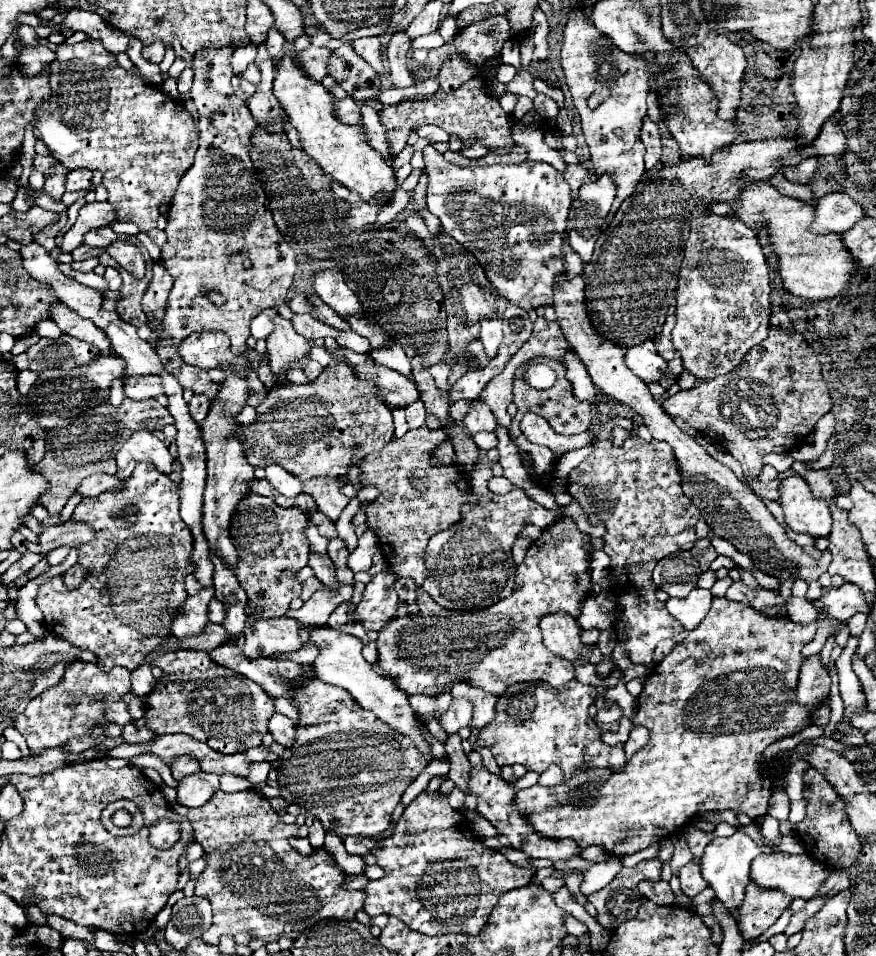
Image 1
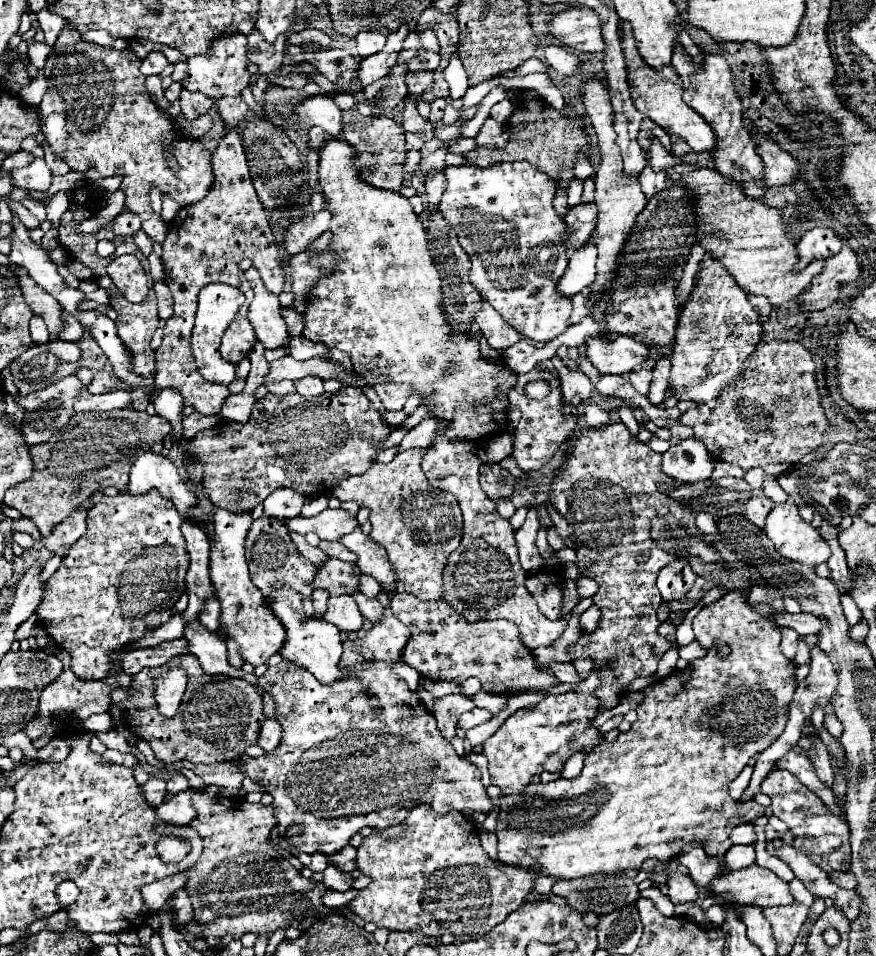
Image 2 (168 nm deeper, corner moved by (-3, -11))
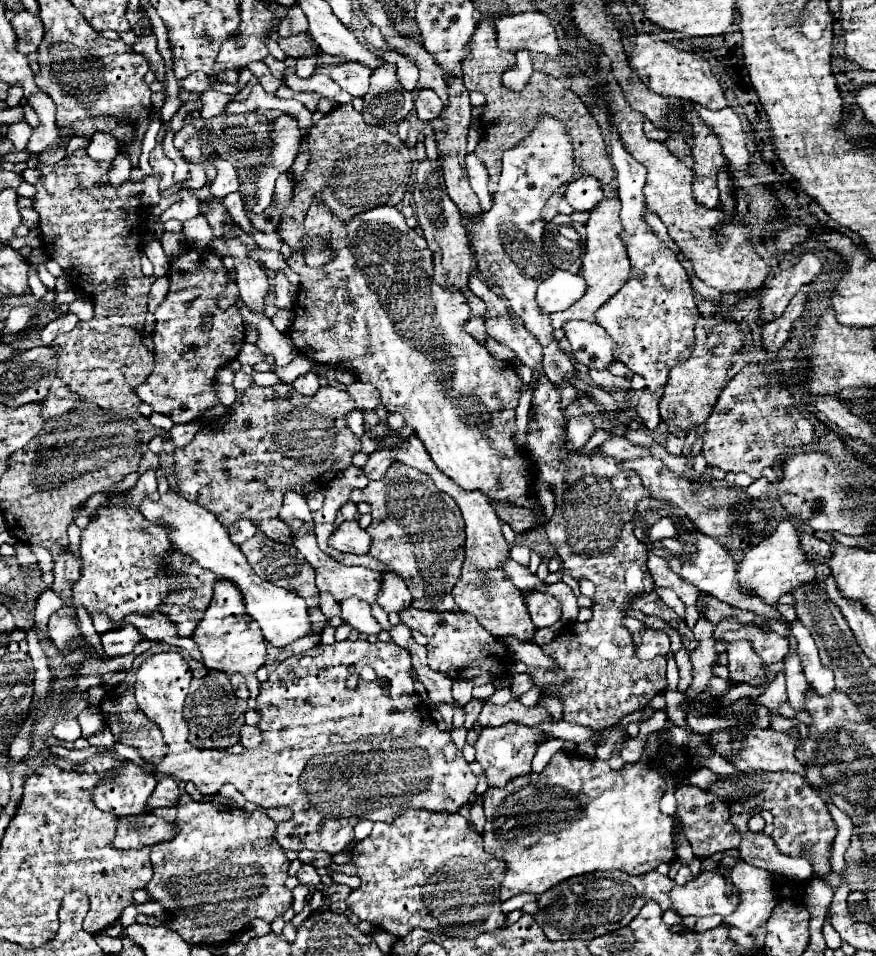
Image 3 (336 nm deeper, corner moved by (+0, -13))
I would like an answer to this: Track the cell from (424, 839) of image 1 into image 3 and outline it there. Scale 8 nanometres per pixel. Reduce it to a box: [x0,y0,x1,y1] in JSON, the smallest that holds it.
[346,809,506,939]

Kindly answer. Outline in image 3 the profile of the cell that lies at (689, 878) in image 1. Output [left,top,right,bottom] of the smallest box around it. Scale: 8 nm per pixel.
[534,871,674,939]

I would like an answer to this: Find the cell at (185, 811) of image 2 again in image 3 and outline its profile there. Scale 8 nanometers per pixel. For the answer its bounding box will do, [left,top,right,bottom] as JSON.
[114,813,176,849]

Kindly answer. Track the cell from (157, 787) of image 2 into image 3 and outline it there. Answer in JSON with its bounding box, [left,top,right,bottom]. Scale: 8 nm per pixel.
[92,641,476,855]

